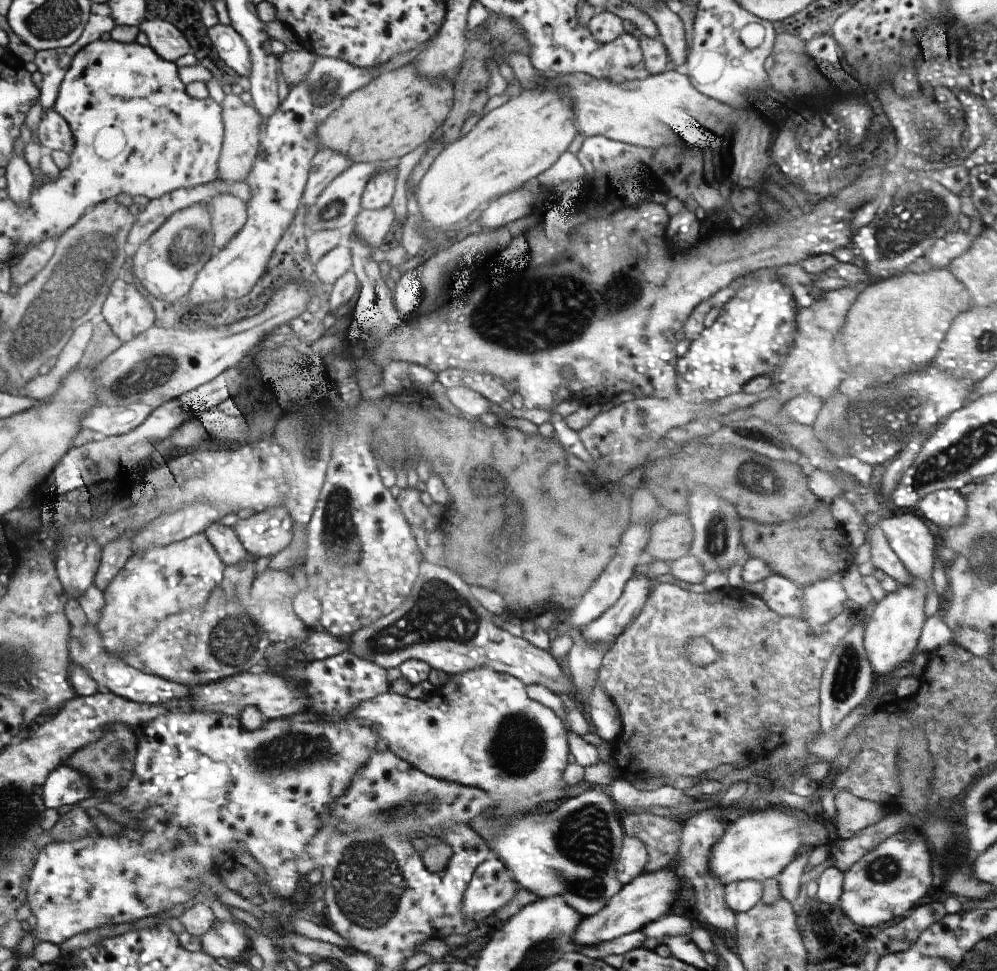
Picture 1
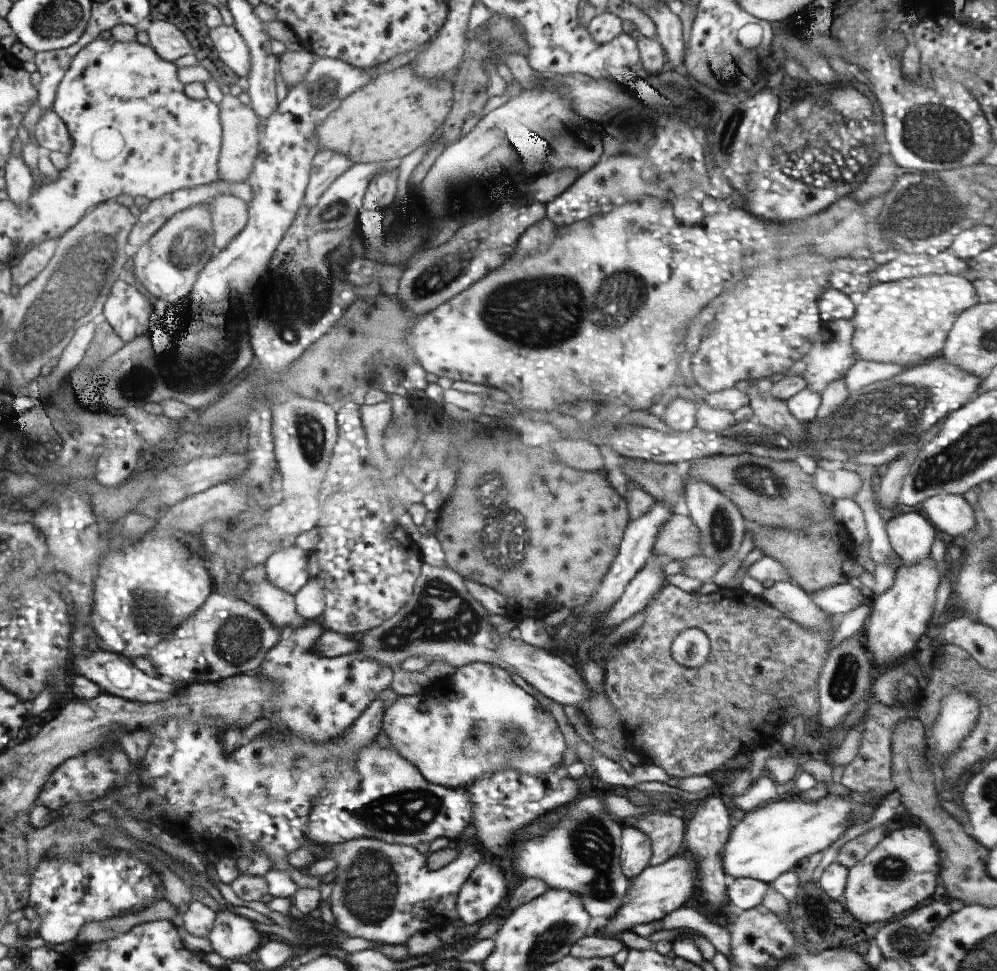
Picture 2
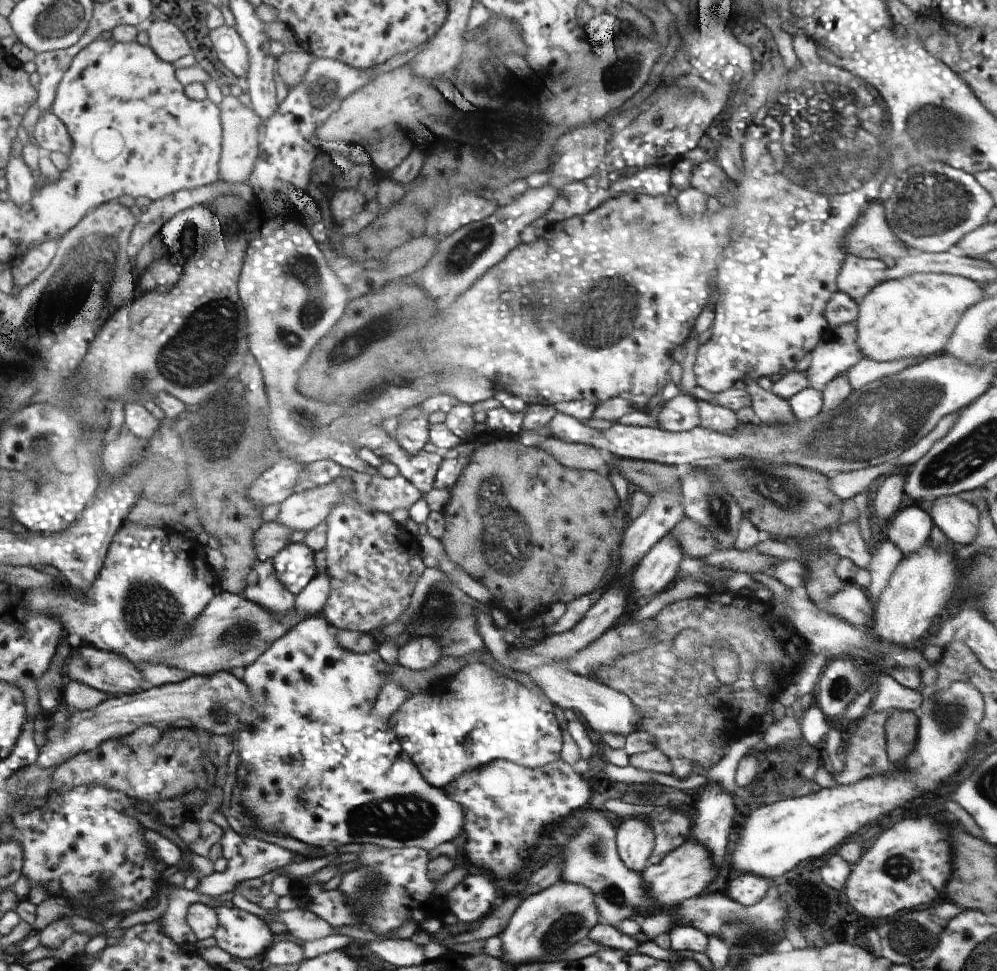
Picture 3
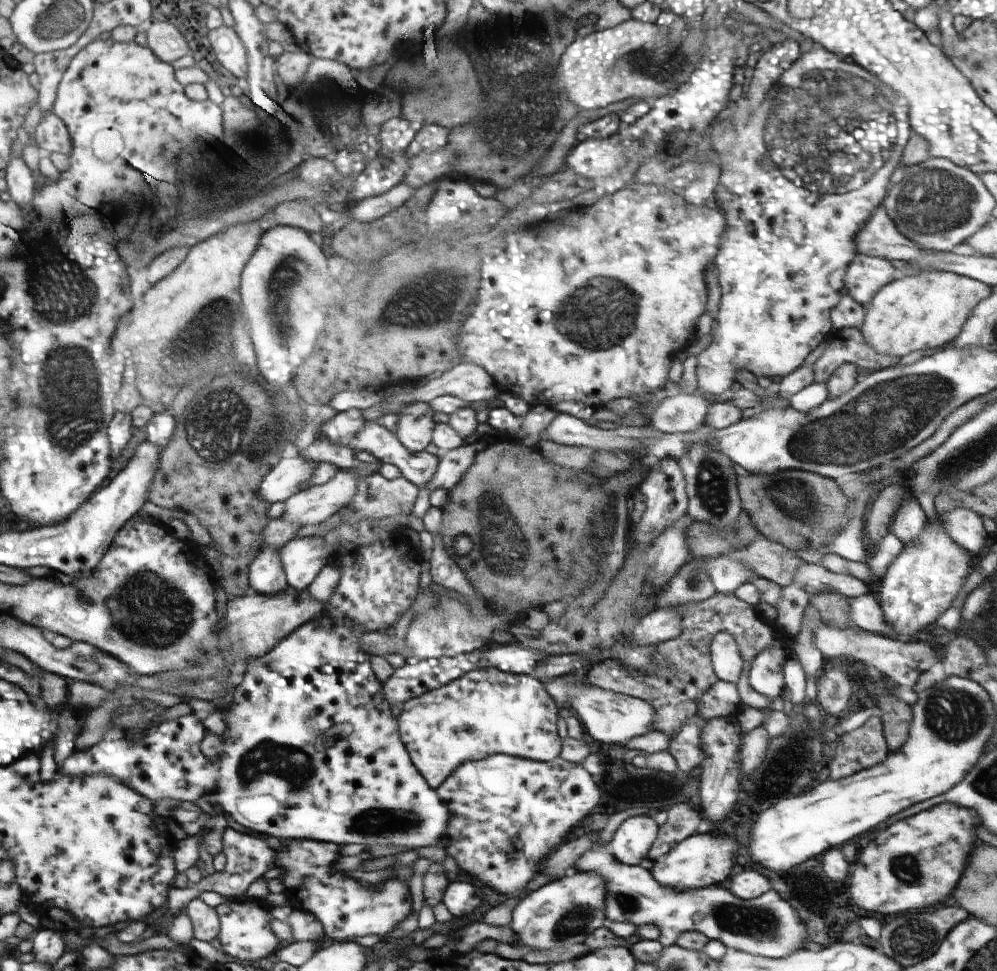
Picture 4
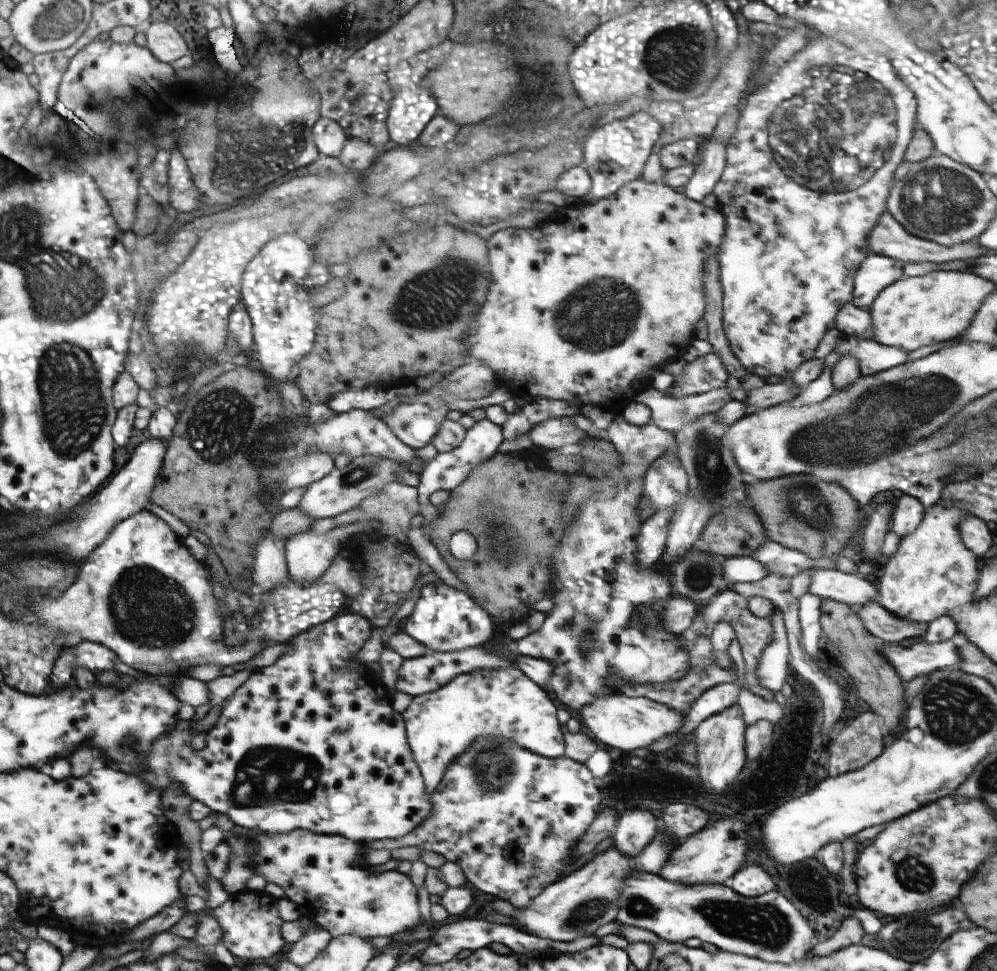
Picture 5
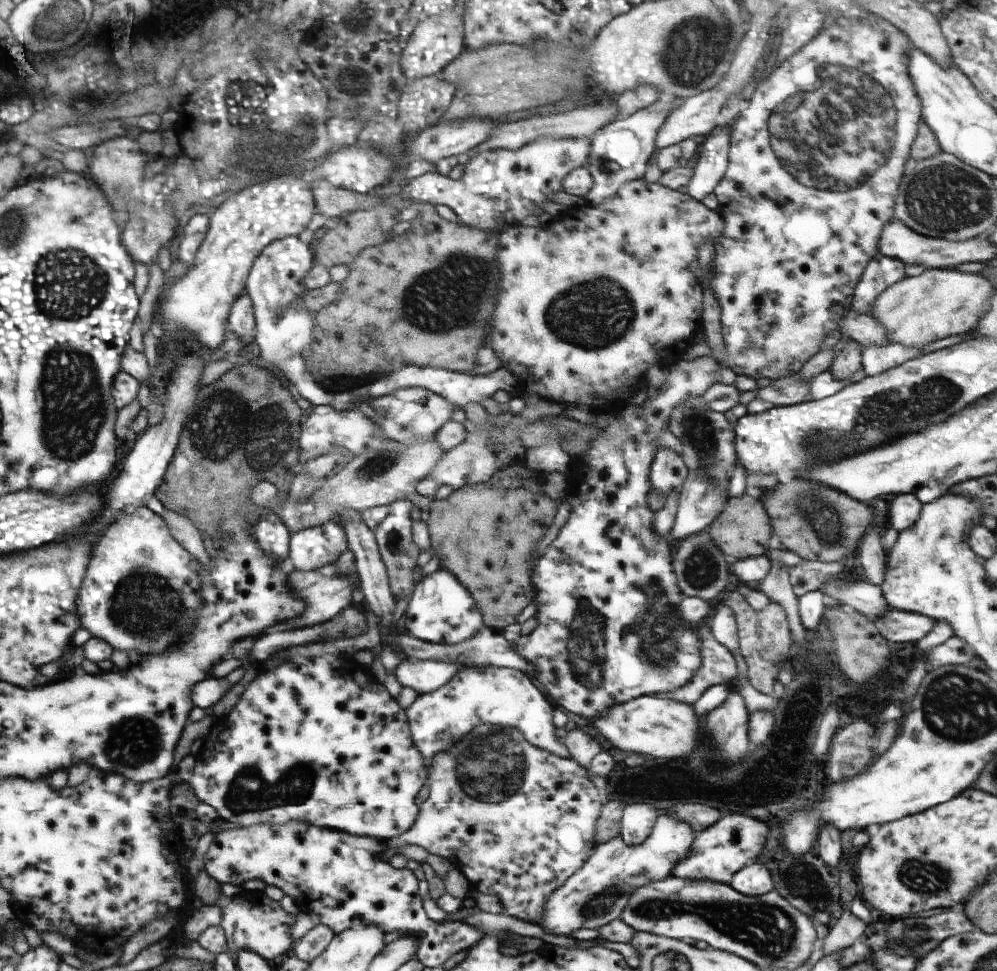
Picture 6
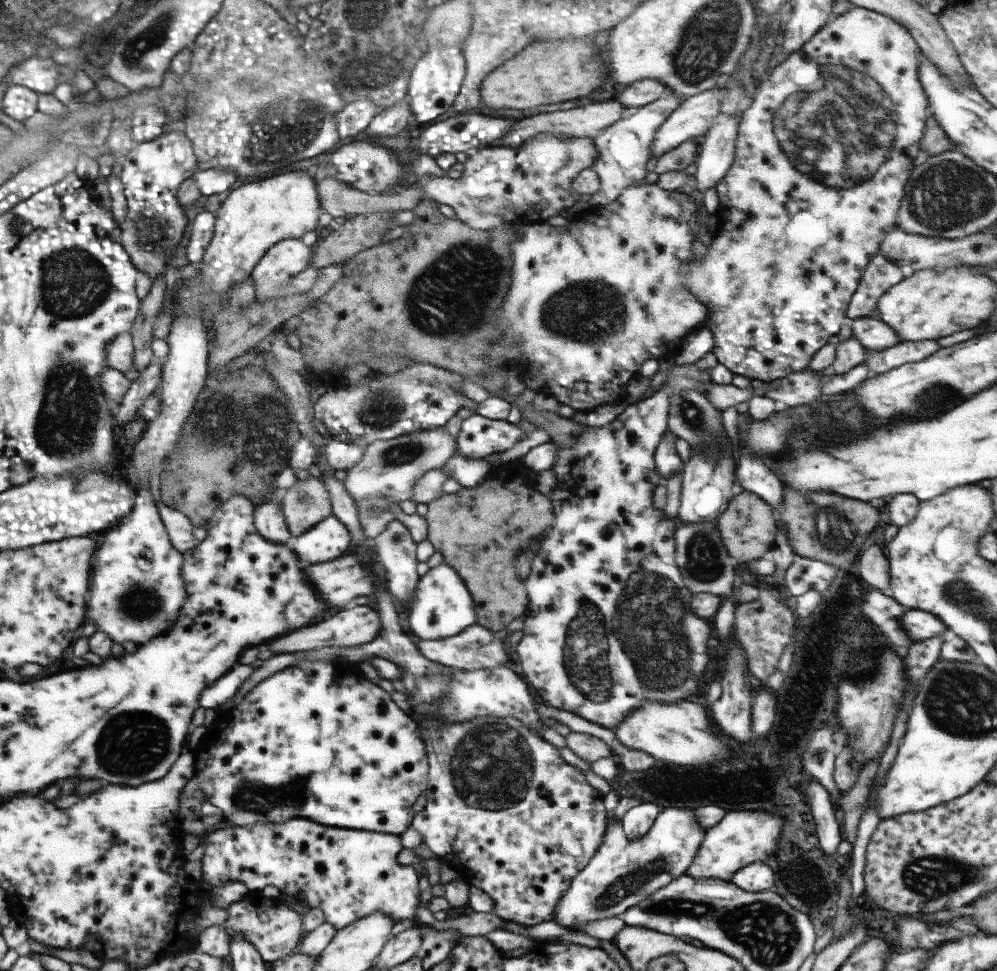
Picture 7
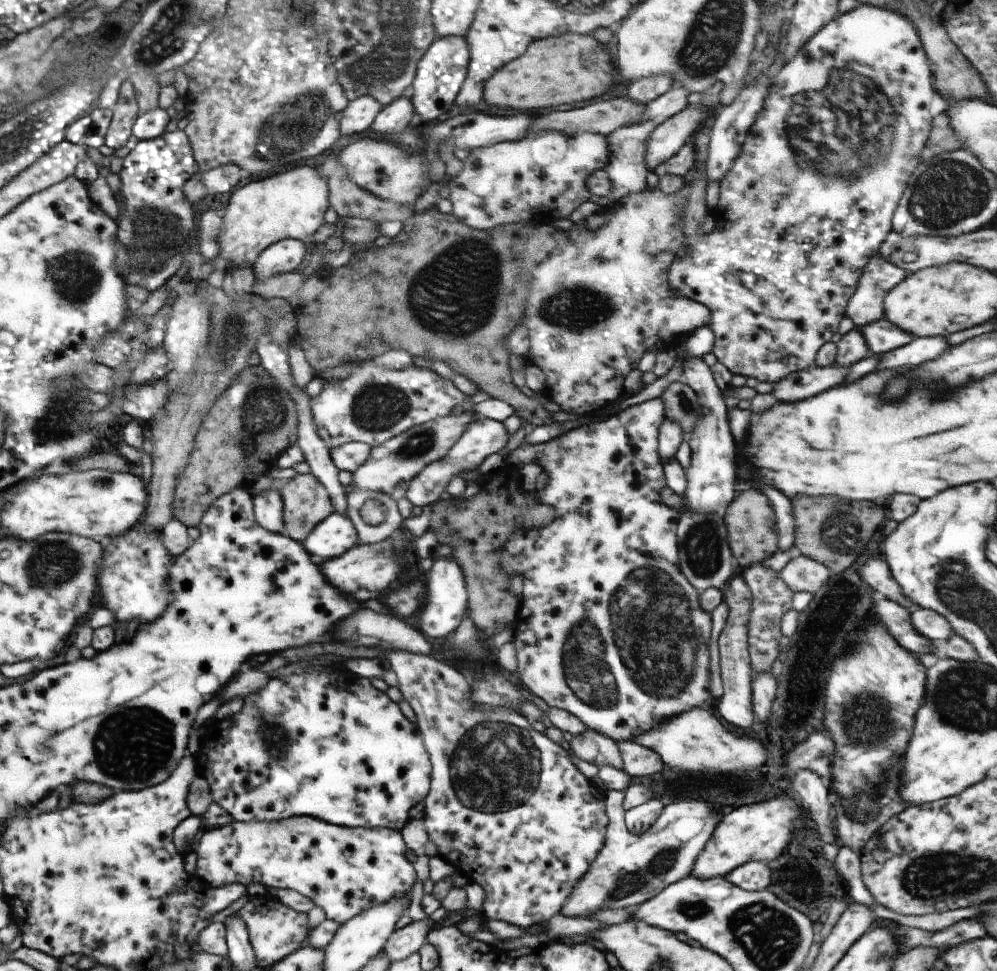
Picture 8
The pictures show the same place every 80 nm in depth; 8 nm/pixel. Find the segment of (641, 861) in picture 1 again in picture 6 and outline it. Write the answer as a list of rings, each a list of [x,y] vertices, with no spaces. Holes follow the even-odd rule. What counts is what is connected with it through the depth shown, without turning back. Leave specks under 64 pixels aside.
[[[630,804],[623,809],[618,835],[627,845],[641,844],[653,828],[657,810],[647,804]]]

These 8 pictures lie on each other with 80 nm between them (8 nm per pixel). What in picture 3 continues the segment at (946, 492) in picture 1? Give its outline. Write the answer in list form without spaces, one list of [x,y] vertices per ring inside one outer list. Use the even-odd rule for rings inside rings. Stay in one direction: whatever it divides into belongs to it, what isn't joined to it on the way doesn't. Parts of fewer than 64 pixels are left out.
[[[958,495],[941,496],[930,501],[927,514],[950,544],[971,545],[978,528],[978,511]]]

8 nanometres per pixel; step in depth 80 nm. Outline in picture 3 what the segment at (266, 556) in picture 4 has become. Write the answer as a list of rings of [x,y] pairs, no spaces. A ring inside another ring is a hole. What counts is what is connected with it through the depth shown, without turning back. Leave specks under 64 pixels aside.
[[[270,559],[256,561],[251,571],[242,597],[263,605],[277,618],[295,610],[295,595],[289,593],[279,582]]]

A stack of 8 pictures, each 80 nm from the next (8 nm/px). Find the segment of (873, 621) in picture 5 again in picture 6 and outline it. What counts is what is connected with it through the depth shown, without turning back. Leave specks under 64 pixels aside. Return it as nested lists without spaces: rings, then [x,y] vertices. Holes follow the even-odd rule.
[[[891,609],[874,620],[880,635],[890,645],[899,644],[899,642],[916,643],[933,628],[935,622],[937,621],[928,616],[897,609]]]

